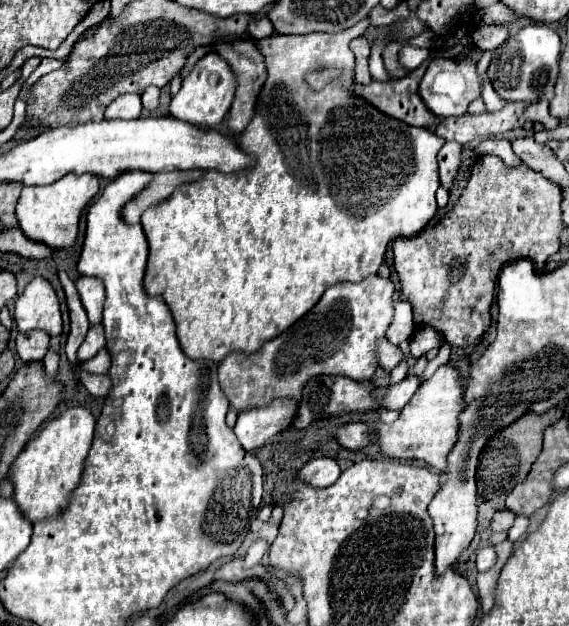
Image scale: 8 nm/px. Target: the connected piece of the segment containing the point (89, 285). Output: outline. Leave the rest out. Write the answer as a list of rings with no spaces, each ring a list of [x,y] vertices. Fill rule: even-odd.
[[[80,276],[76,280],[76,288],[80,292],[82,304],[90,318],[90,324],[100,324],[102,320],[102,304],[104,304],[104,286],[98,278]]]

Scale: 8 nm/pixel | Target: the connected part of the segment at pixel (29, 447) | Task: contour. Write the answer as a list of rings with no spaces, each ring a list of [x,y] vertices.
[[[66,408],[60,416],[42,426],[40,434],[26,444],[22,454],[12,464],[8,480],[14,486],[14,498],[20,500],[20,508],[24,508],[30,522],[58,514],[66,506],[70,492],[80,482],[82,466],[92,446],[94,422],[96,420],[88,408]]]

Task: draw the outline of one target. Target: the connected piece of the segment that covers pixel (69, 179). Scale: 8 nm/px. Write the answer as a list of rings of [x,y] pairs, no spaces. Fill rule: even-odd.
[[[86,172],[80,176],[68,174],[46,186],[24,186],[16,204],[16,218],[26,238],[42,242],[48,248],[70,248],[78,236],[78,222],[84,206],[98,194],[98,176]]]

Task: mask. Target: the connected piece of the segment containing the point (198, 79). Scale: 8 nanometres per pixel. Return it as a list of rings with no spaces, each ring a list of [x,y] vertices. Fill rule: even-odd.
[[[206,54],[196,62],[188,78],[182,82],[180,92],[170,102],[170,116],[176,120],[184,120],[196,128],[214,128],[222,122],[224,114],[232,104],[232,86],[236,80],[232,78],[232,70],[218,54]]]

